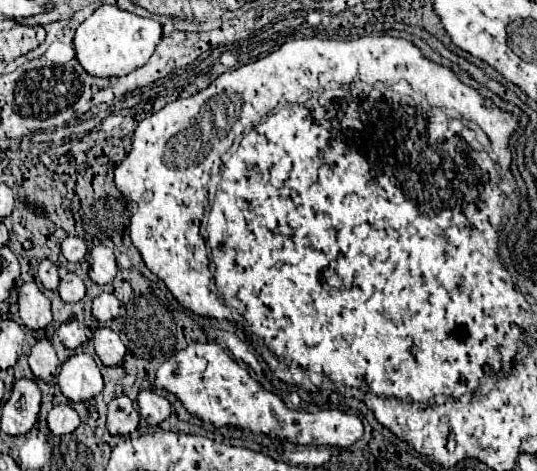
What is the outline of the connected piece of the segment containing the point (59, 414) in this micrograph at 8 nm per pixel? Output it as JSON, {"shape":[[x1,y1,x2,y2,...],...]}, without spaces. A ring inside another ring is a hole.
{"shape":[[55,405,47,417,53,435,67,435,79,427,79,415,71,405]]}

